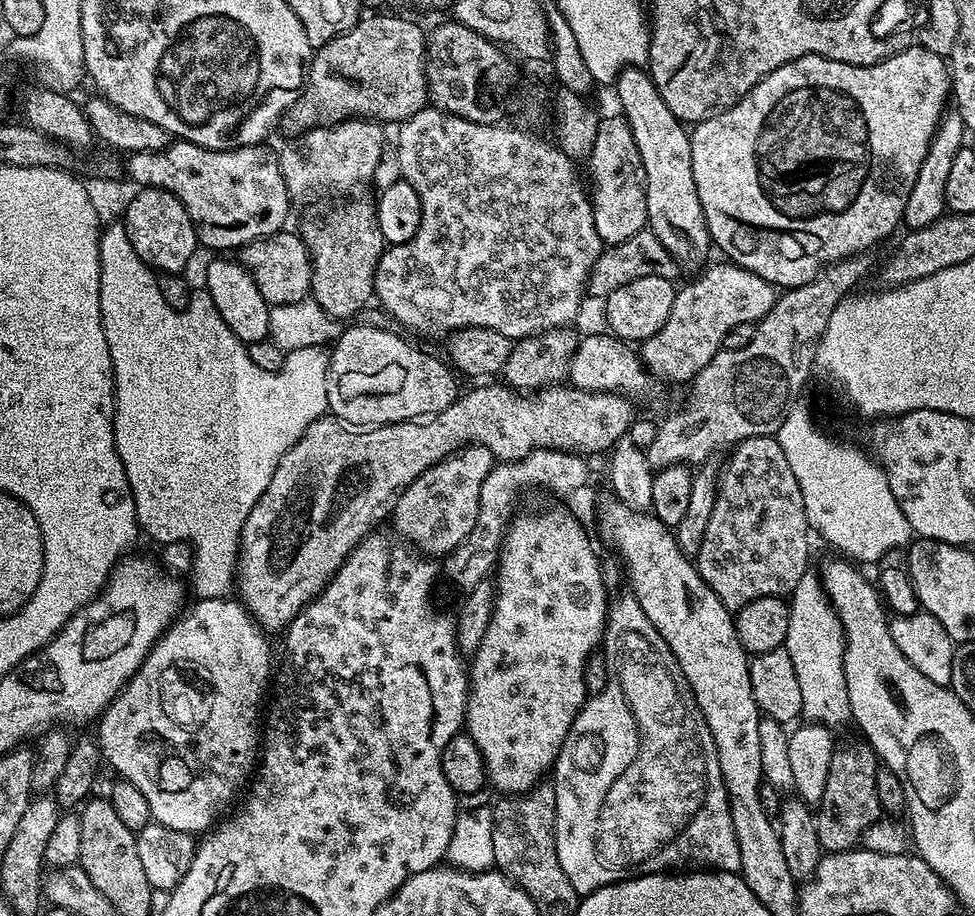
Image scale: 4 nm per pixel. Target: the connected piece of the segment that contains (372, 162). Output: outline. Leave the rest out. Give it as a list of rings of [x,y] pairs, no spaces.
[[[353,118],[311,128],[288,138],[278,148],[278,155],[289,201],[293,205],[304,204],[319,192],[348,194],[351,188],[366,183],[384,156],[384,132],[380,128],[383,127],[377,121]]]

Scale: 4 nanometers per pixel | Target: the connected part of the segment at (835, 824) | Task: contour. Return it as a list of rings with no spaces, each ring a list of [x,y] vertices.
[[[859,743],[837,747],[830,762],[826,788],[814,816],[818,842],[825,853],[844,852],[857,847],[861,843],[861,832],[882,816],[876,789],[878,757],[871,744]]]

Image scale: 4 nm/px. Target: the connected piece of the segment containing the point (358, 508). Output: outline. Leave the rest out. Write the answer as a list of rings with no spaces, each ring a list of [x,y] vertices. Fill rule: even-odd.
[[[494,382],[481,383],[484,384],[481,388],[472,388],[465,396],[464,393],[457,395],[456,401],[450,406],[446,406],[446,410],[436,413],[431,418],[421,418],[417,421],[406,420],[402,424],[382,424],[373,427],[371,430],[353,430],[335,418],[321,418],[315,420],[305,430],[302,438],[298,438],[298,442],[294,442],[294,446],[290,446],[290,450],[286,450],[286,454],[280,459],[278,466],[274,470],[274,478],[270,478],[270,486],[266,486],[266,490],[258,498],[258,502],[254,506],[254,510],[250,512],[240,535],[240,554],[238,557],[238,592],[240,588],[240,593],[238,593],[238,599],[252,613],[257,624],[264,629],[265,633],[273,634],[272,632],[276,631],[279,633],[281,630],[287,629],[288,623],[330,583],[332,575],[343,566],[344,559],[352,555],[352,551],[356,549],[356,545],[377,526],[383,525],[380,524],[383,520],[385,523],[391,517],[392,508],[398,502],[401,494],[406,490],[406,486],[410,486],[410,482],[414,482],[414,478],[418,478],[418,474],[430,470],[430,466],[434,466],[439,460],[446,458],[452,452],[456,452],[460,448],[466,448],[469,444],[481,444],[483,448],[490,450],[493,457],[500,462],[521,460],[523,456],[539,448],[553,448],[559,452],[574,452],[577,454],[604,451],[604,453],[607,453],[617,441],[627,437],[628,428],[634,419],[634,413],[632,413],[633,401],[624,394],[617,394],[615,392],[587,392],[581,388],[571,386],[541,388],[538,392],[525,394],[508,387],[503,382],[497,382],[497,384],[490,383]]]

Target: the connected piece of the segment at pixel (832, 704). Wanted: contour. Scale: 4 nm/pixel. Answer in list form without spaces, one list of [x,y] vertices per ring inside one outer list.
[[[815,571],[805,572],[804,577],[790,593],[788,605],[790,626],[786,630],[783,647],[788,649],[790,662],[798,674],[802,690],[803,719],[827,725],[828,712],[848,712],[848,691],[844,673],[844,627],[832,609],[824,585]]]

